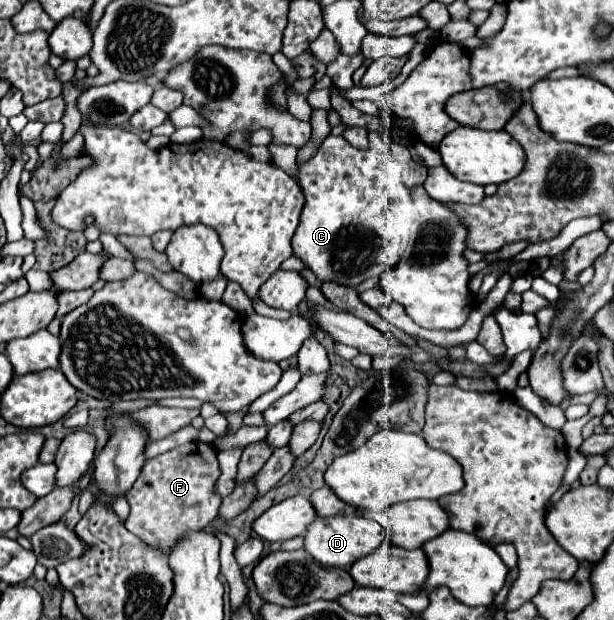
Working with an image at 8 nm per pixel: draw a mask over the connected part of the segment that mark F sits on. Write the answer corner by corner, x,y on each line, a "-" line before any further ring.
190,442
166,454
160,454
140,470
138,480
126,492
130,514
126,528
144,542
168,548
186,530
204,530
214,522
220,508
220,496
214,494
214,484
220,476
216,450
204,442

